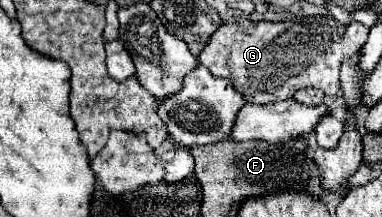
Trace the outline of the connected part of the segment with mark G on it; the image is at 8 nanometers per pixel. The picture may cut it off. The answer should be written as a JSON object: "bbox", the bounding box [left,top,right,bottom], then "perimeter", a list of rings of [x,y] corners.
{"bbox":[198,17,366,105],"perimeter":[[[232,17],[222,23],[198,55],[198,61],[216,77],[232,81],[234,89],[250,103],[266,105],[290,99],[298,89],[316,87],[326,95],[340,91],[340,65],[358,53],[366,43],[366,27],[358,21],[350,23],[340,35],[334,17],[302,17],[294,21],[248,21]]]}

